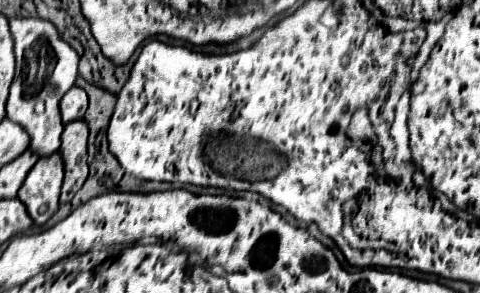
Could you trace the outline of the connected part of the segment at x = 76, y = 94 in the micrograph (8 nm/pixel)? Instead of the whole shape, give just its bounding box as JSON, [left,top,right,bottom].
[59,86,87,124]

